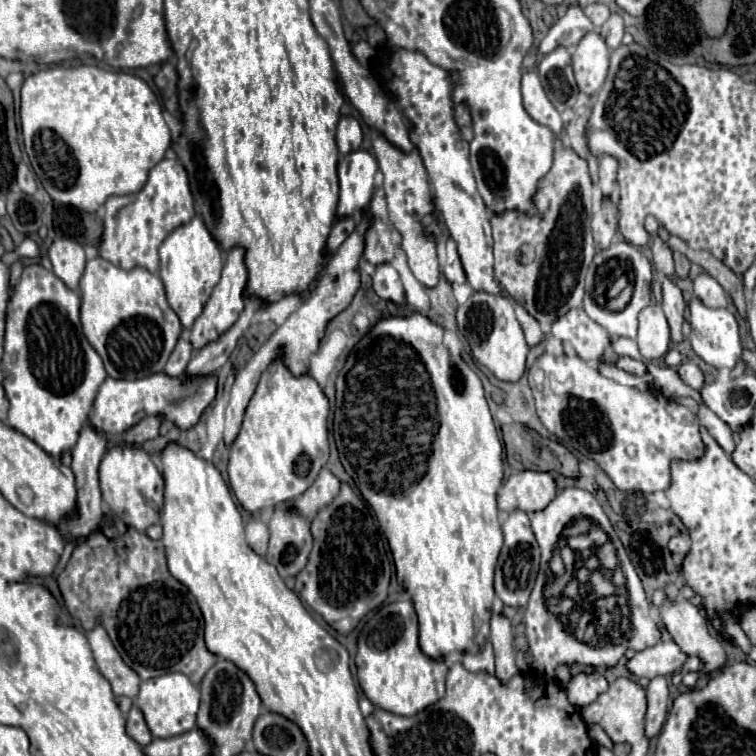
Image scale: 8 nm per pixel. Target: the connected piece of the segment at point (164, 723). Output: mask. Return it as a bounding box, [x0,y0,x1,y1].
[137,673,199,737]

